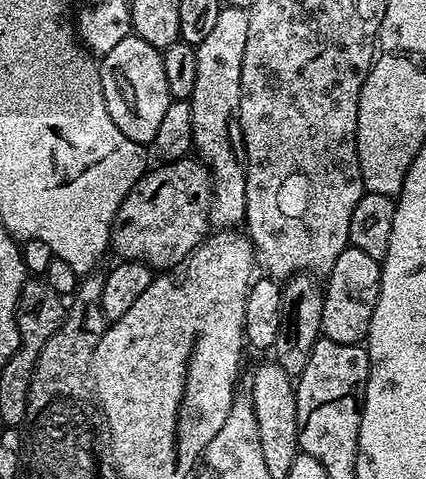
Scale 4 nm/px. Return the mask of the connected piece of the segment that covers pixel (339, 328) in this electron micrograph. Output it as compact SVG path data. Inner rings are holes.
M349 245L326 276L324 304L322 305L322 335L342 345L363 344L368 338L374 309L380 292L381 260L362 253L362 249Z

